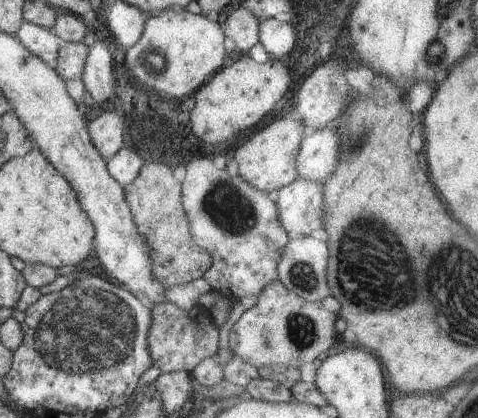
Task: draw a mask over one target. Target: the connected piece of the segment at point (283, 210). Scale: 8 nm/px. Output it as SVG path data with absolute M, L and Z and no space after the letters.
M297 178L277 191L275 205L279 209L279 223L286 231L299 231L301 235L311 235L313 231L323 229L323 187L323 181Z

